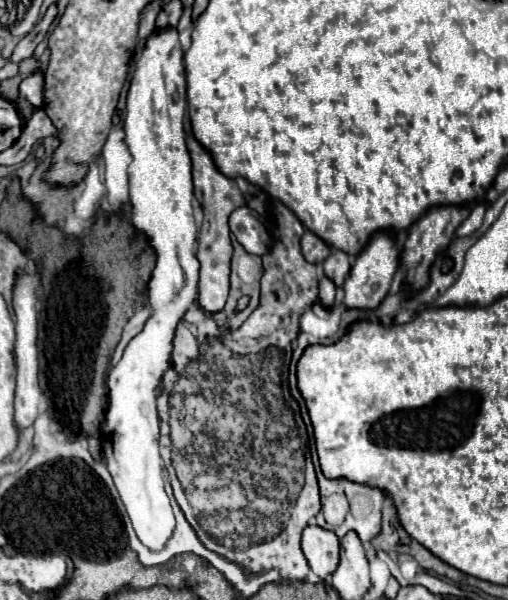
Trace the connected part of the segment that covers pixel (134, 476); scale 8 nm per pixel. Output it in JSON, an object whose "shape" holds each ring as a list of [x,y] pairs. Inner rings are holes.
{"shape":[[[153,26],[153,30],[149,32],[149,36],[145,38],[145,46],[141,48],[141,52],[137,52],[137,48],[131,52],[129,58],[129,88],[127,88],[127,104],[125,104],[125,118],[123,118],[123,134],[125,134],[125,144],[129,148],[131,154],[131,164],[129,164],[129,194],[131,194],[131,226],[137,234],[143,234],[147,240],[147,246],[153,250],[155,254],[155,268],[151,272],[151,278],[147,282],[147,296],[149,296],[149,308],[151,308],[151,316],[147,318],[143,330],[131,338],[131,342],[127,344],[121,360],[109,370],[107,376],[107,388],[109,388],[109,406],[107,406],[107,414],[105,414],[105,428],[111,432],[109,436],[101,436],[103,440],[103,458],[107,462],[109,474],[119,490],[119,496],[127,508],[127,514],[133,522],[133,528],[137,532],[137,538],[151,550],[151,552],[159,552],[165,548],[167,540],[173,536],[175,530],[175,516],[169,504],[169,498],[165,494],[163,484],[163,468],[161,468],[161,456],[159,456],[159,414],[157,414],[157,396],[161,390],[161,380],[165,370],[169,370],[169,362],[171,362],[171,352],[173,352],[173,338],[175,338],[175,330],[181,324],[181,318],[185,316],[185,310],[189,310],[195,300],[197,300],[197,280],[199,280],[199,260],[195,258],[195,240],[197,240],[197,222],[193,216],[193,182],[191,182],[191,158],[189,158],[189,150],[185,146],[185,128],[183,128],[183,116],[185,116],[185,70],[183,70],[183,50],[181,50],[181,42],[179,42],[179,30],[177,26]]]}

